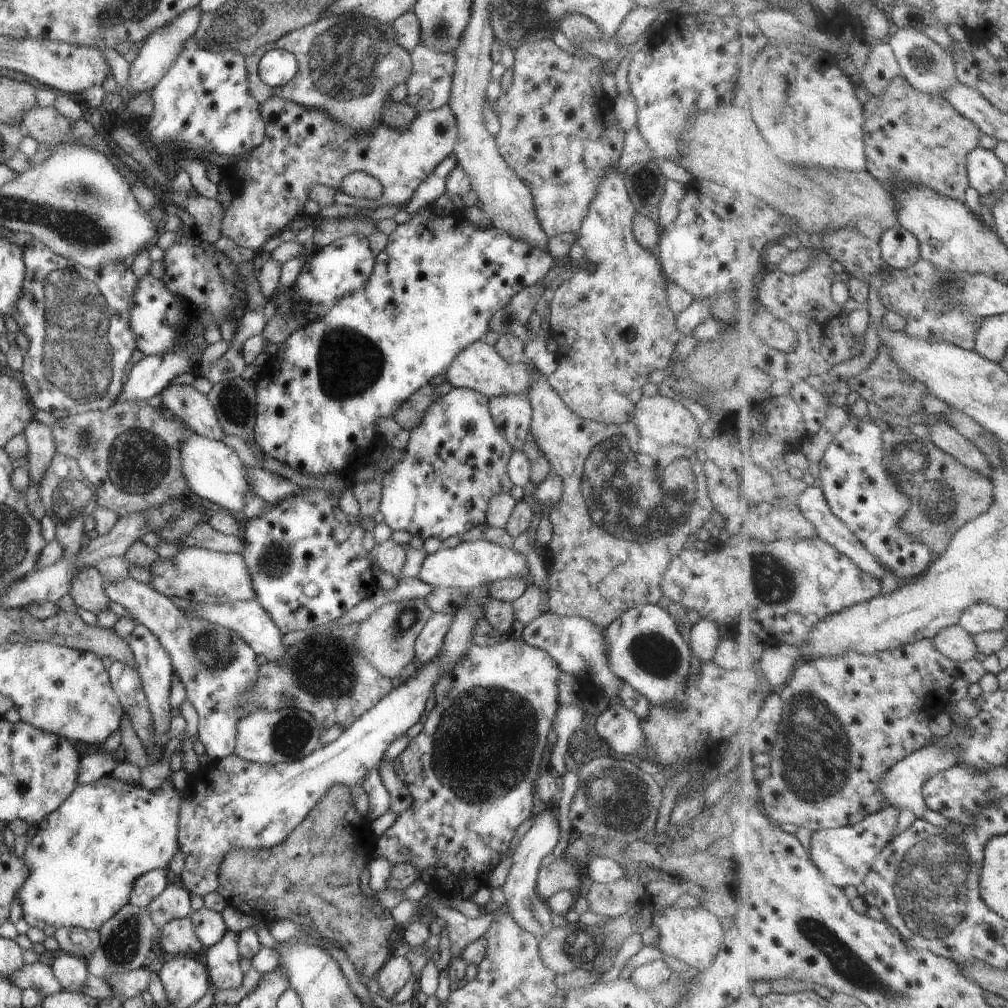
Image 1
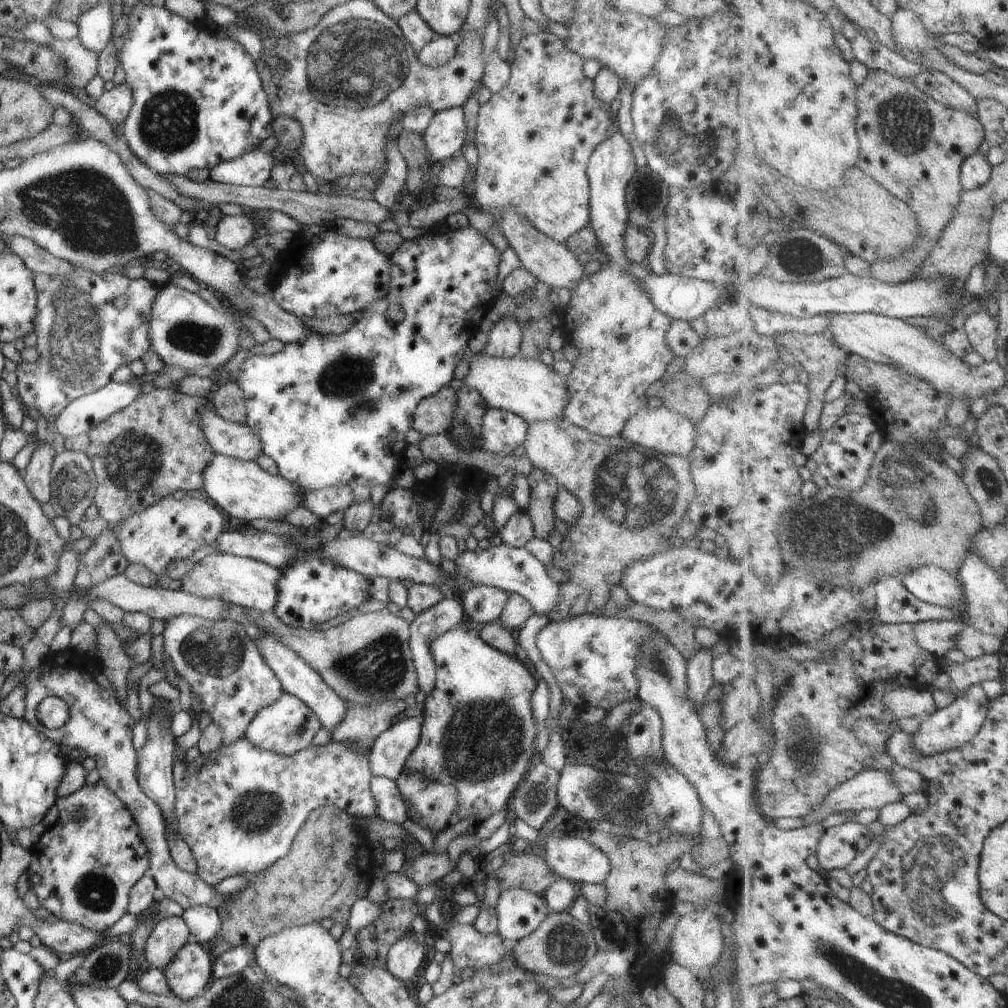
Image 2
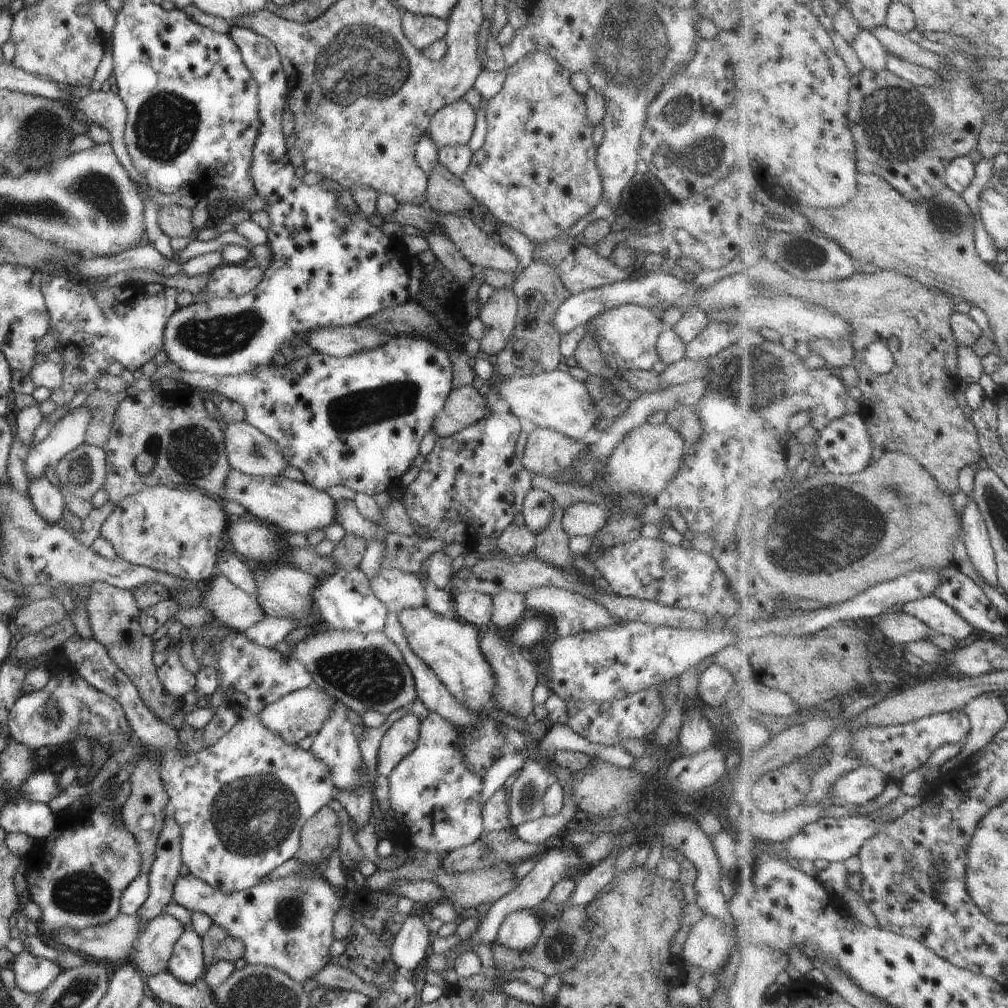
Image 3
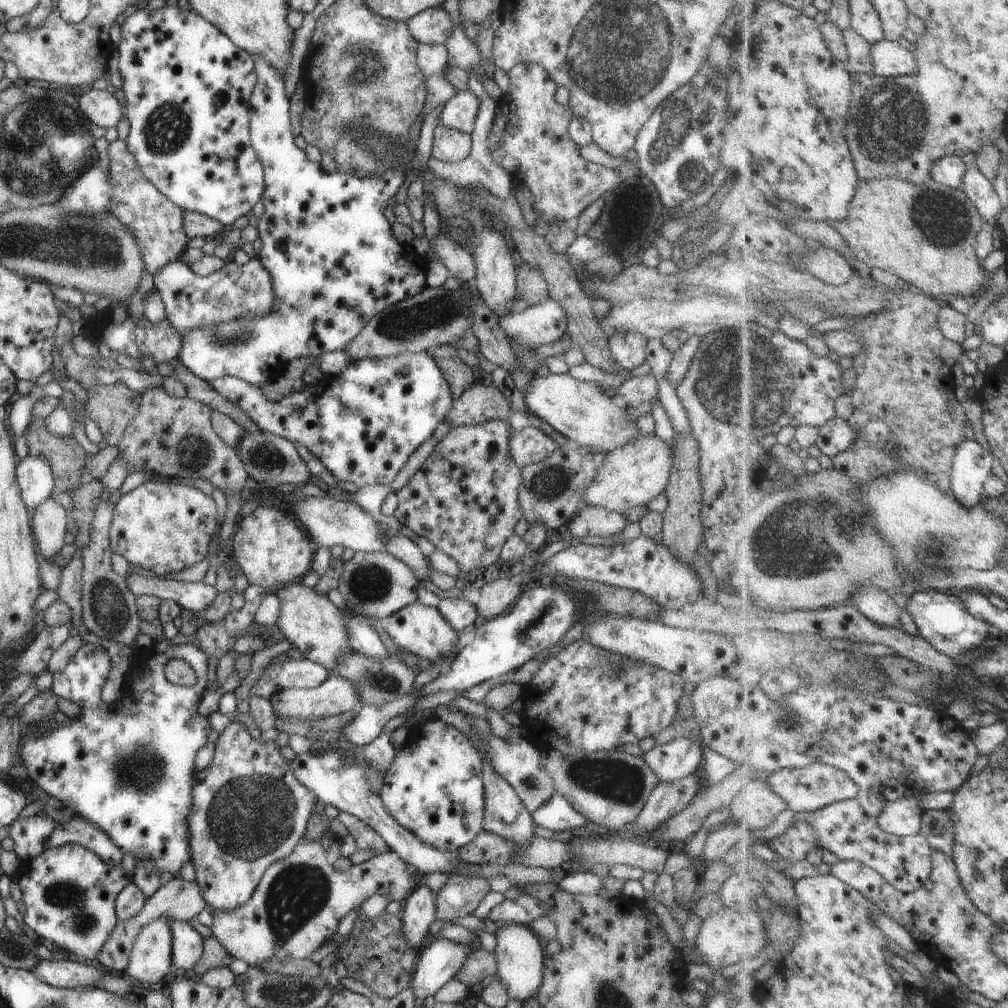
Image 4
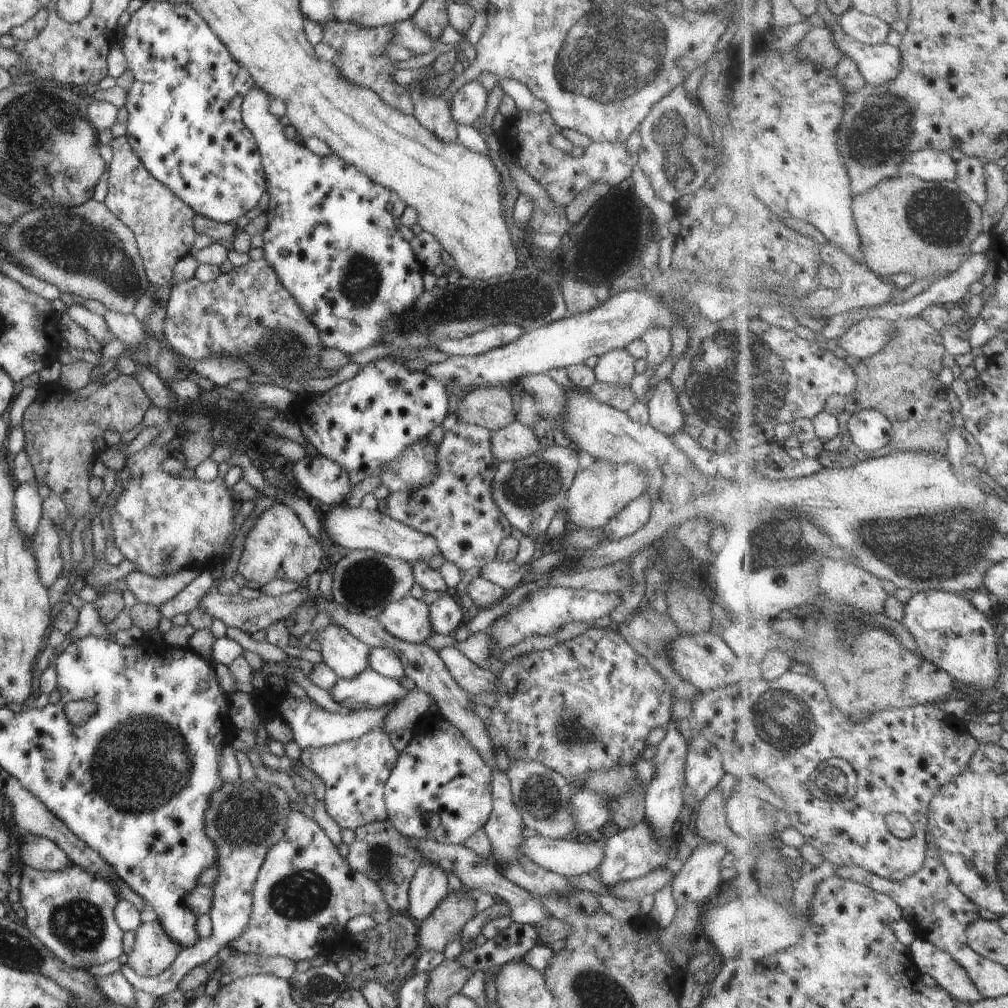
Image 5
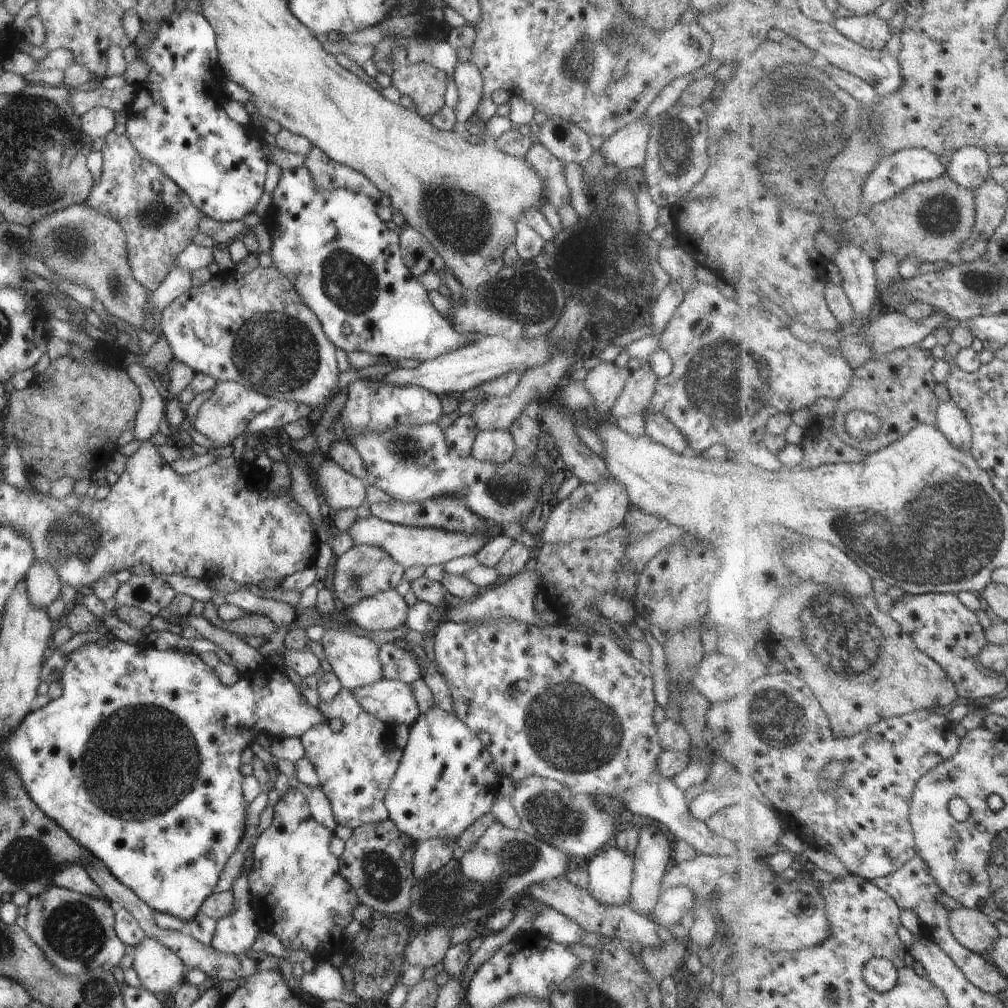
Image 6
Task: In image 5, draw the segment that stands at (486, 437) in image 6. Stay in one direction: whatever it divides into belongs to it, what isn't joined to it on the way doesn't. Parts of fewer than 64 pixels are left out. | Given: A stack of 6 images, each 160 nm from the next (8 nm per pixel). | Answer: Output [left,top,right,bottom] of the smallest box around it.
[491,419,542,462]

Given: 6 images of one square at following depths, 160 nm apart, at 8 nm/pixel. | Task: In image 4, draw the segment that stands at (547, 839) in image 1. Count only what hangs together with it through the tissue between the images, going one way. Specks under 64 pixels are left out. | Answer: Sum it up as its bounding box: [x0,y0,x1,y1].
[494,923,545,1004]

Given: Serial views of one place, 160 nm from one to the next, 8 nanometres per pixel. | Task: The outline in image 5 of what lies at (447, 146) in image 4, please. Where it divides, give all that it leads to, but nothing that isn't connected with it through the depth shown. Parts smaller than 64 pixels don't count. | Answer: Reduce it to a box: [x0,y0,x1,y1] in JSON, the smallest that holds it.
[406,78,456,143]

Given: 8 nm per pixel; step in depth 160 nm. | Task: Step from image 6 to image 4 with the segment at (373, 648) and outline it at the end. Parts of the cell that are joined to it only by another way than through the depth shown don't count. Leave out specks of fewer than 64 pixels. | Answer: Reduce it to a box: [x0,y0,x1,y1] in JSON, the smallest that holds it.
[272,581,353,670]

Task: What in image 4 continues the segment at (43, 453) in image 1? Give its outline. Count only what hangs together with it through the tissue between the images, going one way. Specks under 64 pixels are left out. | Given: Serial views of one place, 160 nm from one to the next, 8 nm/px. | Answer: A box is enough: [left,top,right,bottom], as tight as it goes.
[31,497,67,562]

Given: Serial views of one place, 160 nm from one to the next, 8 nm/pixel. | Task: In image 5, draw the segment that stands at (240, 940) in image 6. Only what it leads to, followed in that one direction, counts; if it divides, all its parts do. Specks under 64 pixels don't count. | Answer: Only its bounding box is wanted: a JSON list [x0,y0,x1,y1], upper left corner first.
[118,777,290,998]

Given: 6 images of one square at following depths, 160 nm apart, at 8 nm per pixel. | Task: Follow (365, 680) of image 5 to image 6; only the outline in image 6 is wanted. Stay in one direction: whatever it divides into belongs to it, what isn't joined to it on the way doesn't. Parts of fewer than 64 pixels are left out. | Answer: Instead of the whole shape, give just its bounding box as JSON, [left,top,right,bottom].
[349,677,420,726]

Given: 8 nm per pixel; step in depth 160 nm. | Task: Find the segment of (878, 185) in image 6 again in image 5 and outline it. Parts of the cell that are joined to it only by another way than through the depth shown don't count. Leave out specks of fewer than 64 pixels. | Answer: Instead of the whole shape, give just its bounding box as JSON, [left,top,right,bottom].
[898,149,958,183]

